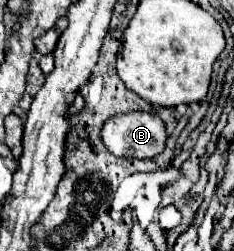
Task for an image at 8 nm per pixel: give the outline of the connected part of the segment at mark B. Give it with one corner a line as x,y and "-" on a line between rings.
145,111
113,115
101,127
101,141
115,157
151,159
165,149
165,139
165,123

